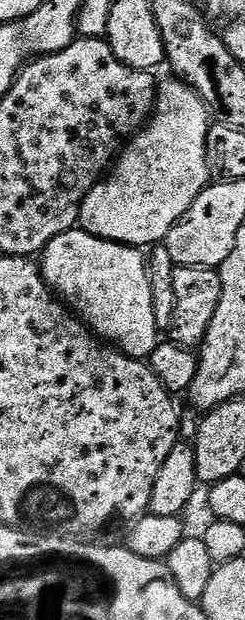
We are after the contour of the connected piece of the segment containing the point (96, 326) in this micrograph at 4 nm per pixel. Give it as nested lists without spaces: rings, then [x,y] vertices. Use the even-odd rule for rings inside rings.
[[[75,227],[46,245],[40,254],[40,268],[47,285],[95,337],[127,357],[149,359],[160,344],[160,330],[156,327],[156,311],[152,311],[146,258],[141,248],[105,241]]]

